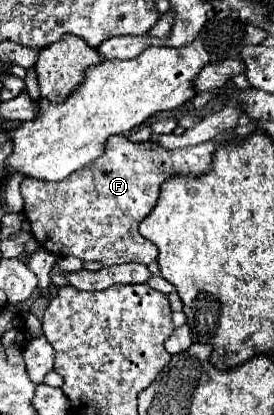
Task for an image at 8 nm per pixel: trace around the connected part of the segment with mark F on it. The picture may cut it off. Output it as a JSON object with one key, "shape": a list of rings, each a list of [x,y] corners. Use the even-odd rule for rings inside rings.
{"shape":[[[111,137],[111,141],[107,141],[107,153],[103,153],[103,157],[99,157],[91,165],[85,165],[83,169],[77,169],[75,173],[71,173],[67,181],[59,181],[59,183],[23,181],[21,183],[21,195],[25,199],[23,211],[27,221],[31,223],[31,233],[43,249],[47,249],[49,253],[55,253],[57,257],[73,255],[73,257],[79,257],[81,261],[97,261],[103,267],[121,265],[121,263],[149,265],[151,261],[157,259],[159,251],[151,241],[141,237],[139,223],[155,207],[161,185],[175,175],[199,177],[209,173],[213,169],[213,153],[221,141],[223,137],[217,137],[195,147],[165,149],[159,143],[133,143],[125,137]]]}

